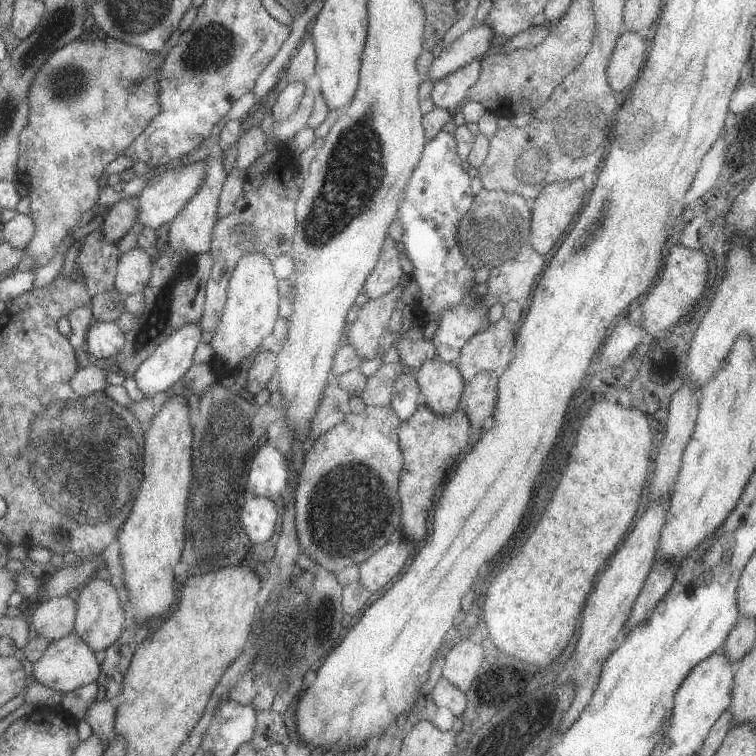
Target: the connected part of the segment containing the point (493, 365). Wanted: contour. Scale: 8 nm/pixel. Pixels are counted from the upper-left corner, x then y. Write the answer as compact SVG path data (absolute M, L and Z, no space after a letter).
M501 318L501 320L497 320L495 324L491 324L487 330L477 332L475 336L471 336L471 338L463 344L463 348L459 350L457 358L455 358L451 364L459 370L461 378L465 380L465 384L467 384L473 376L477 376L477 374L481 374L481 372L503 374L503 372L507 370L511 358L513 358L511 350L513 350L513 346L515 346L515 336L517 336L517 334L515 334L515 324L509 322L509 320L505 320L505 318Z

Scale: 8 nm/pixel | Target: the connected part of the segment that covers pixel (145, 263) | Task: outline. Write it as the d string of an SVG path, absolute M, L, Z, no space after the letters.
M133 248L121 254L117 260L113 290L117 290L123 298L141 294L151 278L151 268L153 262L149 260L149 254L141 248Z

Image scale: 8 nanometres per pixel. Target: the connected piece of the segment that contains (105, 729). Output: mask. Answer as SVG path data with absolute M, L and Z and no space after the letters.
M101 700L101 702L93 702L87 712L85 712L85 722L91 726L93 734L101 738L105 750L107 746L111 746L111 740L115 738L115 728L113 728L113 720L115 720L115 706L107 700Z

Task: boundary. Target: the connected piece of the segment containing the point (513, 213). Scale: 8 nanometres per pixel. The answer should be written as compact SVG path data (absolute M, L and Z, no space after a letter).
M481 190L473 198L471 210L463 216L459 224L459 248L467 262L479 270L485 266L487 270L501 266L503 262L511 260L523 242L529 240L531 230L531 210L533 200L525 200L517 194L509 194L505 190Z

